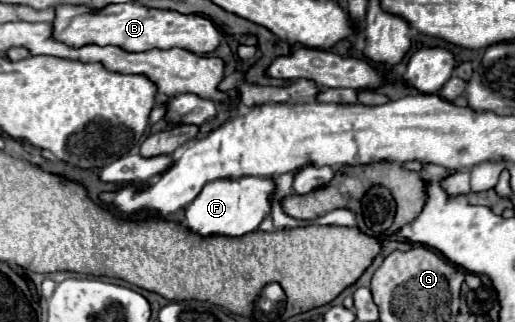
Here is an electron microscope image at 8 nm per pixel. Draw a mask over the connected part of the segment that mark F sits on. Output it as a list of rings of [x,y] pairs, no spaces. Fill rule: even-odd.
[[[243,176],[239,180],[215,180],[203,186],[199,196],[185,208],[183,224],[199,236],[243,236],[261,224],[269,214],[269,194],[273,192],[271,178]]]

